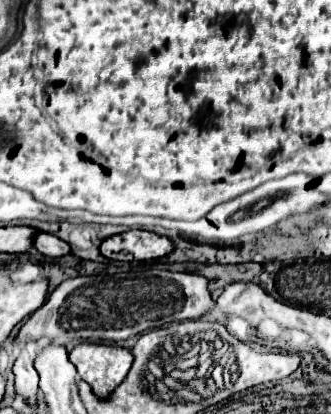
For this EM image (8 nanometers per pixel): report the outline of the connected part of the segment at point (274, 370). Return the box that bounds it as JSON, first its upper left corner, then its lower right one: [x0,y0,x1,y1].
[223,335,301,393]

